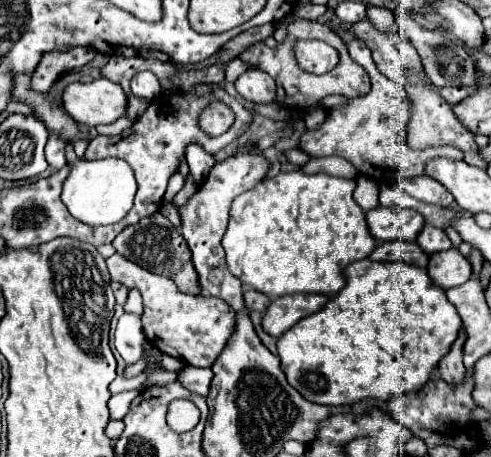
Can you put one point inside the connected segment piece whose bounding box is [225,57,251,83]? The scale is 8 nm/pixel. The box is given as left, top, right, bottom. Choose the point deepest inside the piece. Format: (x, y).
(235, 67)

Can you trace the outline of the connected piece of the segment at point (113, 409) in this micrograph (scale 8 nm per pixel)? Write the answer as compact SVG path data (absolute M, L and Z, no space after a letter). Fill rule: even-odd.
M125 391L119 395L113 395L109 399L109 415L111 419L121 419L129 411L129 403L139 395L139 391Z

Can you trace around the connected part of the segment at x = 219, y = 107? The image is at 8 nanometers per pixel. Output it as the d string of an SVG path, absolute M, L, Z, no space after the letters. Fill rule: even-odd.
M213 101L199 117L201 129L211 136L219 136L223 131L227 131L231 127L231 121L233 121L231 109L217 101Z

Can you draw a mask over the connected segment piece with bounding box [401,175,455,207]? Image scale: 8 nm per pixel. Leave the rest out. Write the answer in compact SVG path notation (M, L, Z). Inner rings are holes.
M421 175L421 177L411 177L411 179L403 179L401 187L415 199L423 201L423 203L433 203L433 205L441 205L441 207L449 207L455 199L453 195L435 179Z

